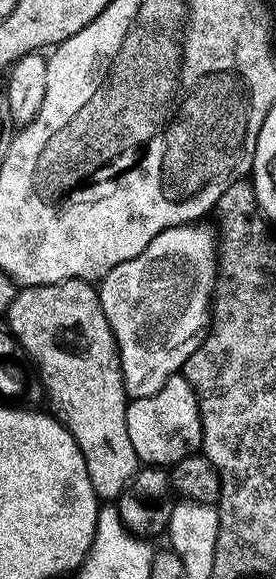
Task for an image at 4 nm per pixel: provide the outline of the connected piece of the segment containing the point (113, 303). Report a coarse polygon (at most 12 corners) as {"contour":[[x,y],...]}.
{"contour":[[168,229],[99,282],[130,398],[209,332],[218,238]]}

